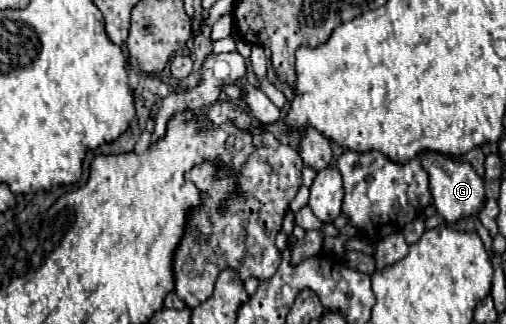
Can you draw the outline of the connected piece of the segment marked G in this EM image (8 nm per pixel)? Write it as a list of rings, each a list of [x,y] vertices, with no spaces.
[[[433,152],[421,154],[421,162],[423,162],[423,168],[429,172],[429,188],[433,194],[435,208],[447,224],[453,226],[457,220],[465,216],[479,214],[485,202],[485,184],[483,184],[483,178],[477,176],[477,172],[471,168],[471,164],[461,164],[449,156],[433,154]]]

